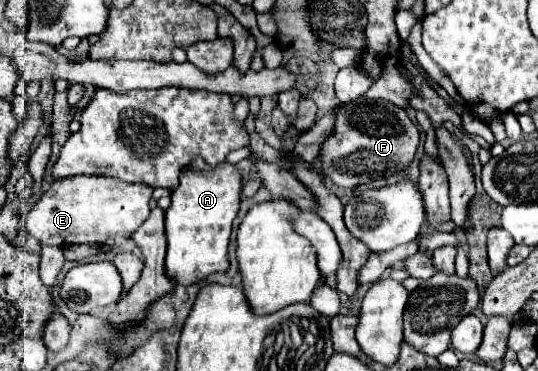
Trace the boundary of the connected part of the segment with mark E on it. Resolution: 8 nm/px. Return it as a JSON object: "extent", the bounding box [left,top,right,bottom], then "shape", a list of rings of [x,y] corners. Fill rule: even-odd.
{"extent":[28,176,152,246],"shape":[[[68,176],[54,180],[52,186],[42,192],[40,200],[28,212],[28,232],[48,246],[70,246],[70,244],[100,244],[100,246],[122,246],[130,234],[150,214],[148,202],[152,198],[148,184],[128,184],[110,176]]]}

